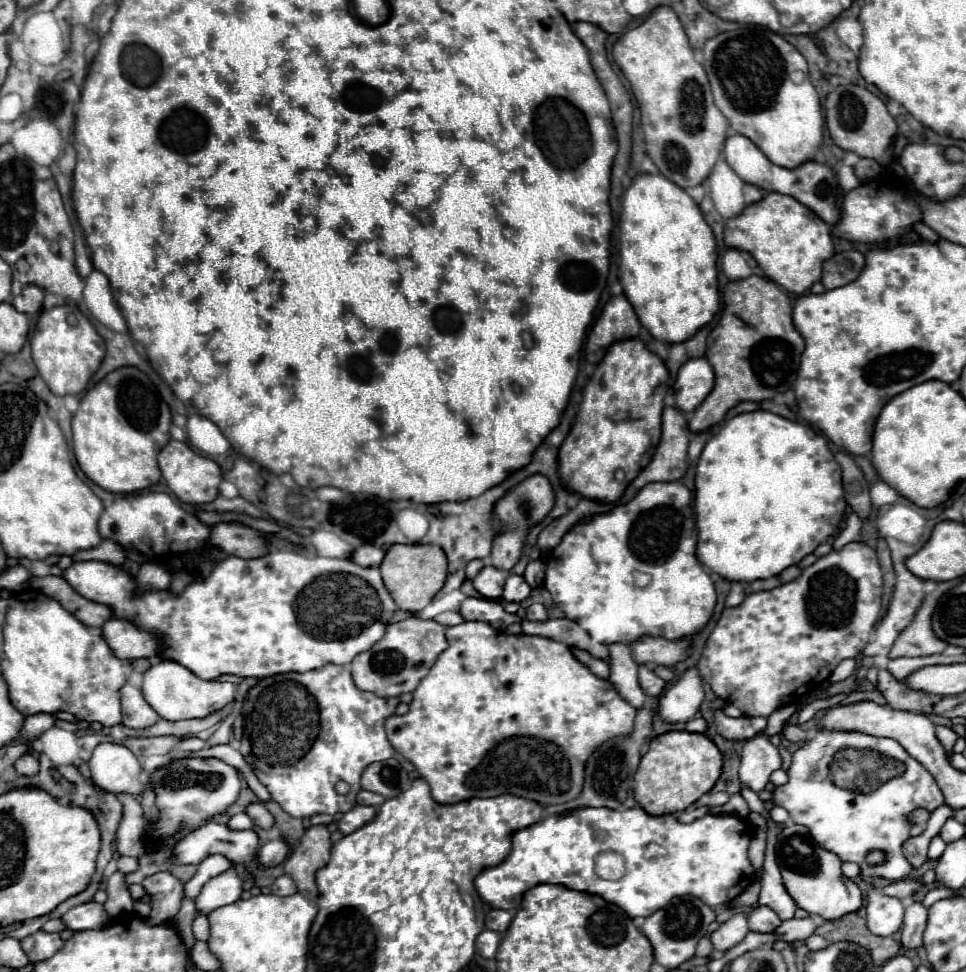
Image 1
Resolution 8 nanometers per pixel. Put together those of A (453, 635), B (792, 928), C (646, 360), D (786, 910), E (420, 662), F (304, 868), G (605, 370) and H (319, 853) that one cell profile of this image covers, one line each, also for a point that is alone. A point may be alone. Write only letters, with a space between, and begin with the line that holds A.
A
B
C G
D
E
F H

